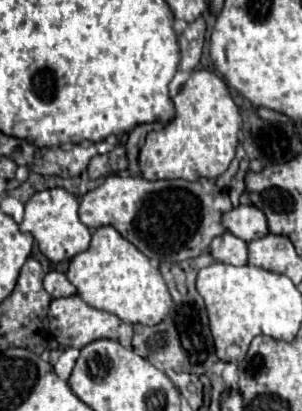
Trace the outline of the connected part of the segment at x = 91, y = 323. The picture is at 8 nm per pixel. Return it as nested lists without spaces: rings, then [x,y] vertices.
[[[77,294],[67,296],[67,298],[55,298],[51,300],[51,308],[49,308],[49,330],[53,334],[53,338],[61,344],[61,346],[71,346],[71,348],[83,348],[93,340],[99,338],[109,338],[109,340],[117,340],[123,346],[131,346],[131,338],[133,338],[133,324],[127,324],[123,320],[119,320],[115,314],[91,308],[89,304],[85,304]]]

